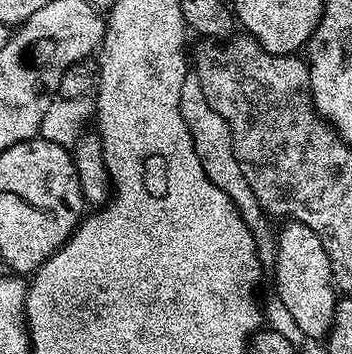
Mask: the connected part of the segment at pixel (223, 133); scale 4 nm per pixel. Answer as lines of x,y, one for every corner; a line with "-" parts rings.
189,73
182,85
182,97
180,98
182,117
190,129
190,137
194,141
194,149
202,161
202,169
206,169
206,177
222,189
230,201
238,209
244,224
250,229
250,233
256,242
256,252
261,268
272,269
276,265
276,235
269,216
258,205
254,197
254,189
250,189
250,181
246,181
246,173
242,173
242,165
238,165
238,157
234,157
234,145
230,125
214,109
210,109
210,101
206,101
206,93
202,93
202,85
194,73

